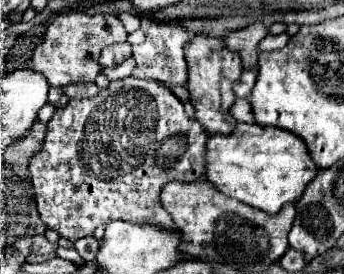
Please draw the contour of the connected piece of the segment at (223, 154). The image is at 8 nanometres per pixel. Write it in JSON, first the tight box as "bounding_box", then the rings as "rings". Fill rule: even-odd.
{"bounding_box":[206,123,318,213],"rings":[[[238,123],[234,133],[230,135],[210,135],[206,141],[206,179],[226,197],[238,199],[246,205],[262,209],[266,213],[278,213],[282,205],[296,203],[308,183],[318,175],[318,167],[308,157],[308,149],[302,139],[294,137],[294,133],[274,127],[260,127],[260,125],[246,125]]]}

